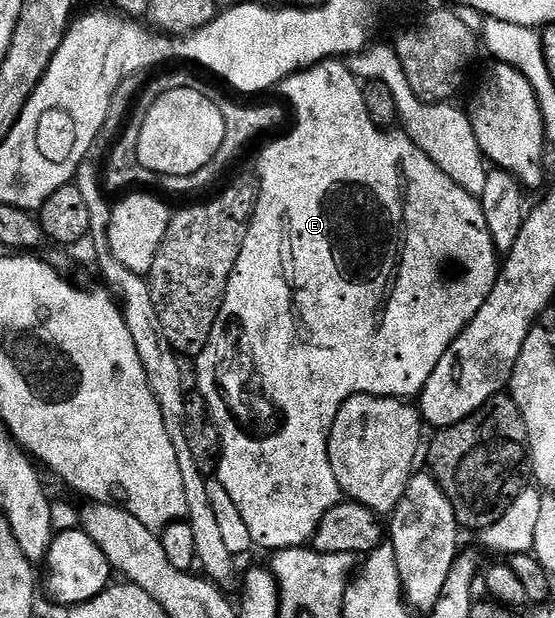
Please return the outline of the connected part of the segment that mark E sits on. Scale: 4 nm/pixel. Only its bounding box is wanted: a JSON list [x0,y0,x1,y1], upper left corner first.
[195,59,500,550]

